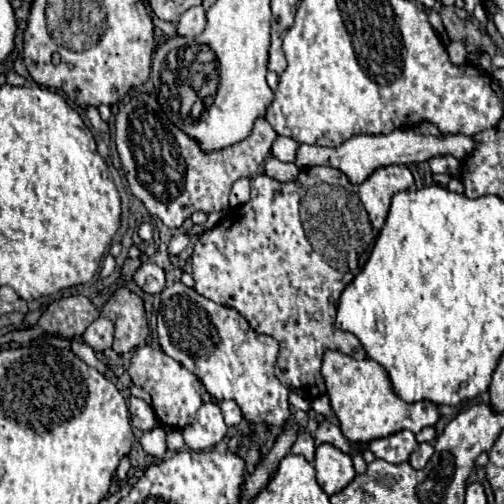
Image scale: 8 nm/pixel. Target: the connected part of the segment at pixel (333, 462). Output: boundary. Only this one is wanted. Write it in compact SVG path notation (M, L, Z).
M331 444L317 446L315 470L317 470L317 482L327 496L341 492L355 478L351 456L339 452Z

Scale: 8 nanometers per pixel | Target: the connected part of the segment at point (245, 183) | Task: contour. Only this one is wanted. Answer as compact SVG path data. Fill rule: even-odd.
M241 178L233 184L233 190L231 190L231 196L229 196L229 206L235 208L235 206L241 206L249 200L249 178Z

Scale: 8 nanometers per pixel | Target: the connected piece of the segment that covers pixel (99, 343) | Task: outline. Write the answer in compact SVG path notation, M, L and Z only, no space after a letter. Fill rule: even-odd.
M99 316L95 322L91 322L91 326L85 330L83 340L95 350L95 352L103 352L107 348L111 348L113 344L113 332L115 332L115 324L105 318Z

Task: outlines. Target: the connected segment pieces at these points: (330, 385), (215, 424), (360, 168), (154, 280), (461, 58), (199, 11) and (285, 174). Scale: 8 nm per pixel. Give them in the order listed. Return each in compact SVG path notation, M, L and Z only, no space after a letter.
M327 350L323 356L321 374L327 384L327 394L331 398L331 408L339 418L341 432L351 442L371 442L377 438L391 436L399 430L421 432L427 426L435 426L439 420L439 410L433 402L407 404L397 394L385 372L385 368L375 360L355 360L347 354Z
M213 402L203 404L197 412L195 422L185 426L181 434L191 450L207 450L217 446L227 434L227 424L223 422L221 408Z
M395 128L389 134L359 134L351 140L345 140L337 148L323 148L323 146L309 146L301 144L297 150L295 164L299 168L307 166L335 166L341 170L353 184L361 184L373 170L379 166L391 166L391 164L413 164L413 162L427 162L435 156L453 156L457 160L465 160L471 156L477 148L477 142L473 136L465 134L439 134L439 136L423 136L417 134L413 128Z
M143 262L141 268L133 274L133 280L147 294L157 294L165 288L165 272L151 262Z
M451 42L447 46L447 52L449 52L449 58L451 58L451 62L455 66L461 66L461 64L467 62L467 50L465 50L465 46L461 42Z
M195 6L179 16L177 36L197 36L205 28L205 8Z
M271 156L267 162L265 162L265 174L273 180L279 180L279 182L289 182L289 180L295 180L295 176L299 174L299 168L295 164L283 164L279 160L275 160L275 156Z

